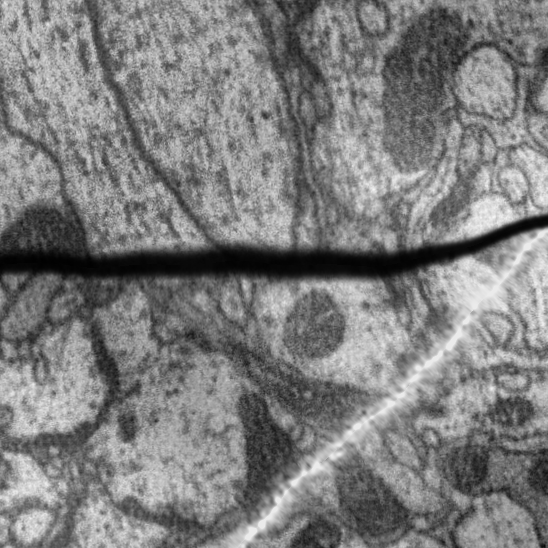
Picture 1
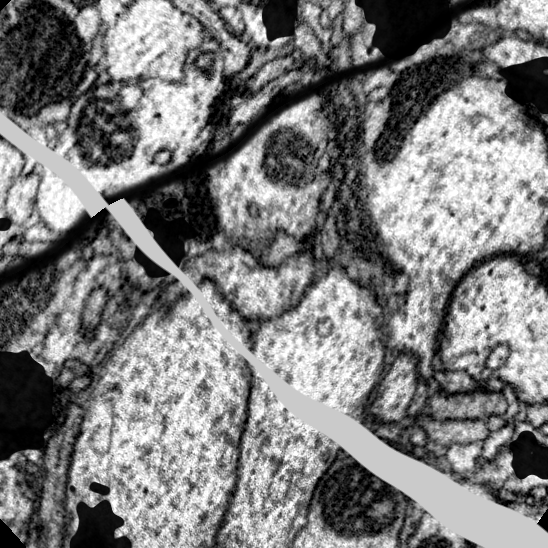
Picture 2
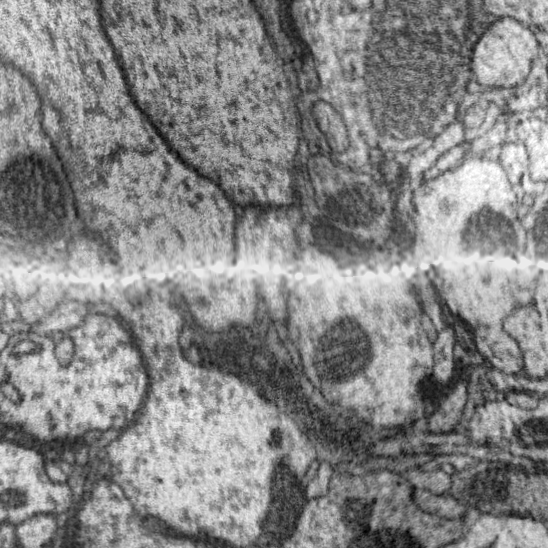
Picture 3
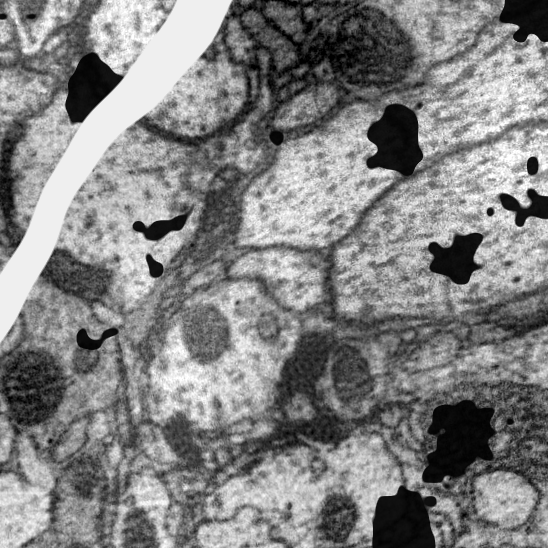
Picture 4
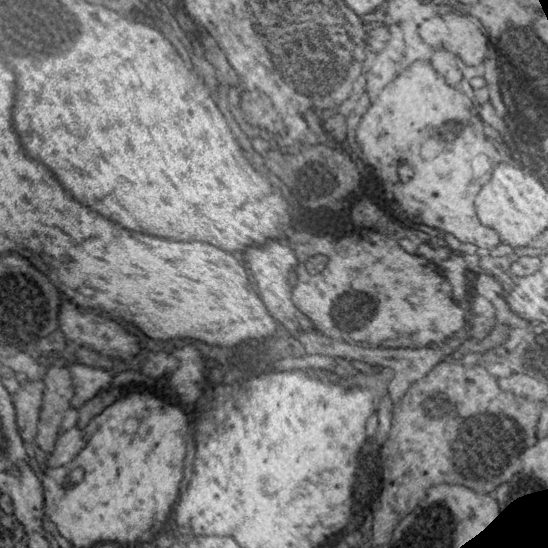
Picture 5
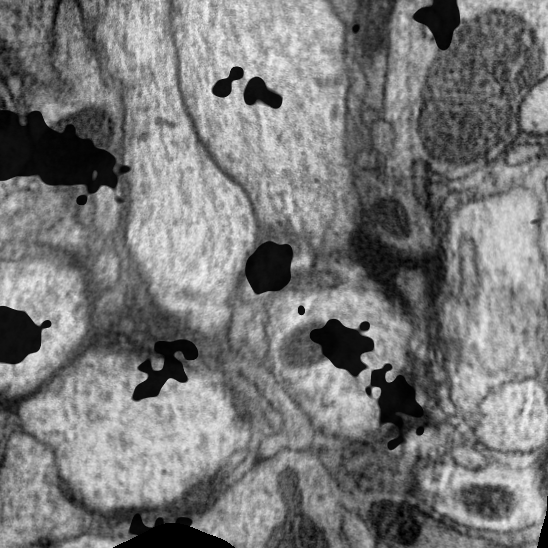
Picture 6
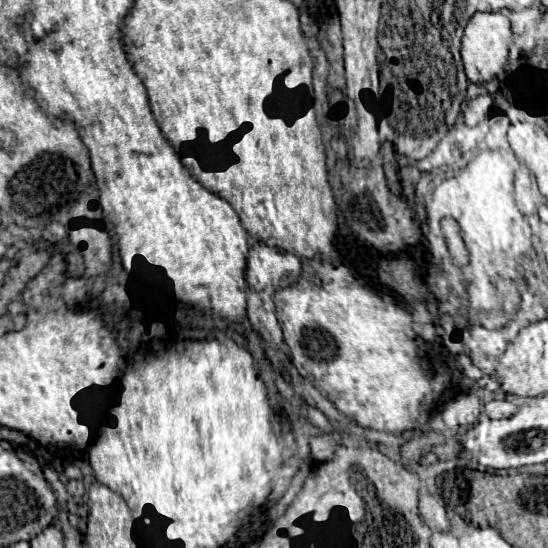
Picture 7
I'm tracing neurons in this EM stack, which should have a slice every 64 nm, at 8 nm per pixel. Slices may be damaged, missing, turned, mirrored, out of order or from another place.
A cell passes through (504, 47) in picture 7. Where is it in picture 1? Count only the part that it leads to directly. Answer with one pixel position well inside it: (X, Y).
(485, 83)

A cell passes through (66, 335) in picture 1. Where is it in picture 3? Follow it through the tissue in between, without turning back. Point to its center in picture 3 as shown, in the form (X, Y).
(102, 389)

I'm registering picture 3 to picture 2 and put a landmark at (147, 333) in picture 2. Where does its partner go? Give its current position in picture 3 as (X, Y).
(285, 139)

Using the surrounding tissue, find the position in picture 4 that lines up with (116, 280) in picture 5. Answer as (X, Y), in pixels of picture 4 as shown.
(353, 143)

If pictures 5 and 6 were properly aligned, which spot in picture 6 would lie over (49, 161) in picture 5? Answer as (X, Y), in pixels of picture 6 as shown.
(177, 44)

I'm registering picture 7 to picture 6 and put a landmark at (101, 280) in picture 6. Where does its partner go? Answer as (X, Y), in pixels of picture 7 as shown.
(113, 310)

